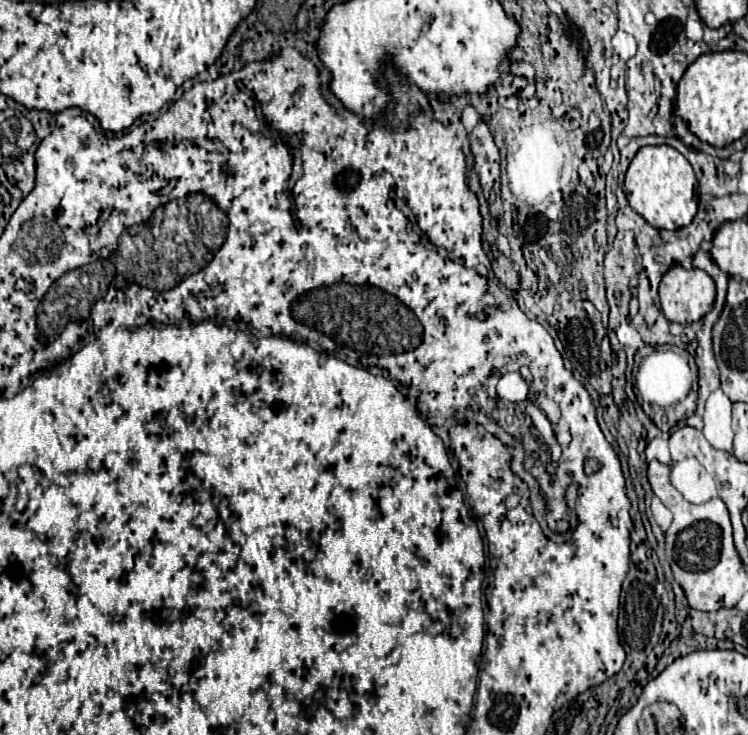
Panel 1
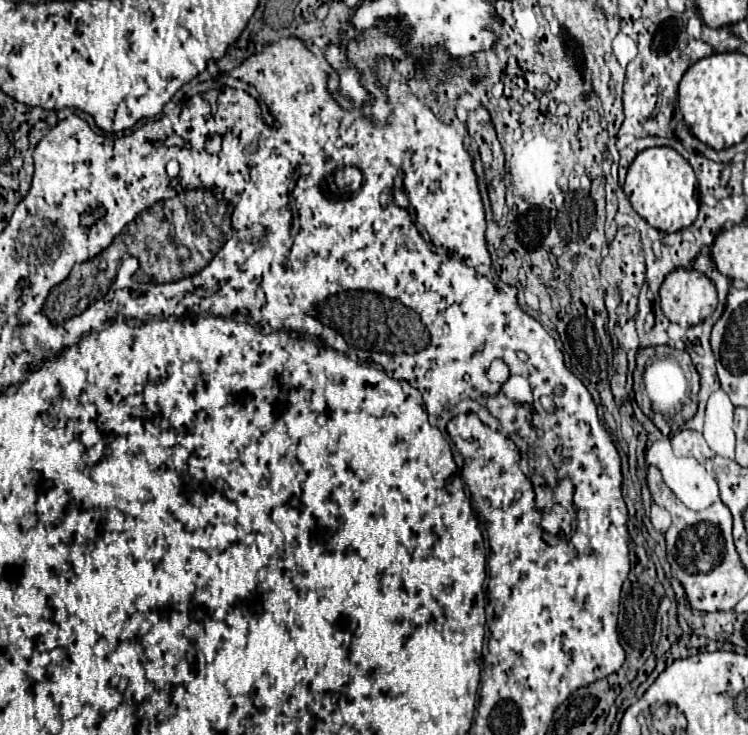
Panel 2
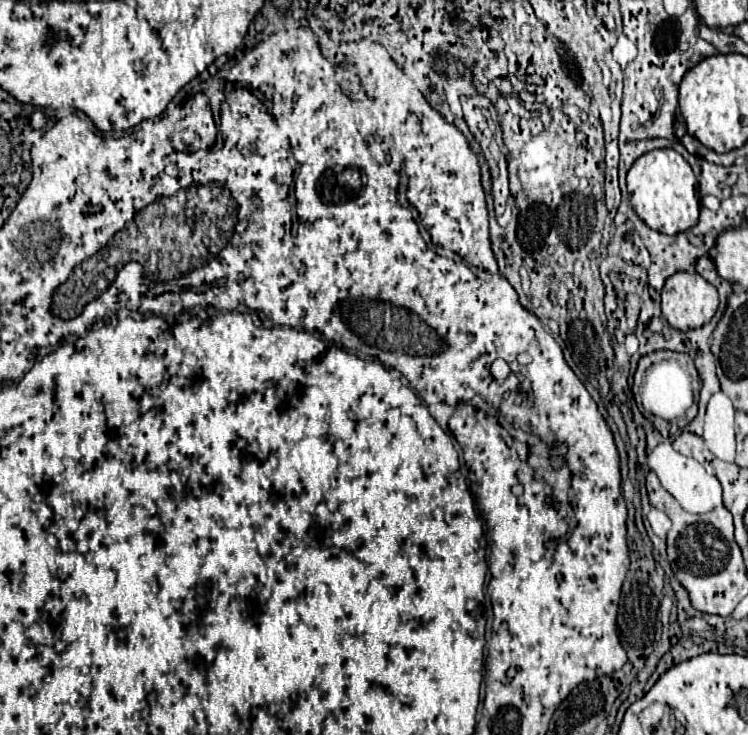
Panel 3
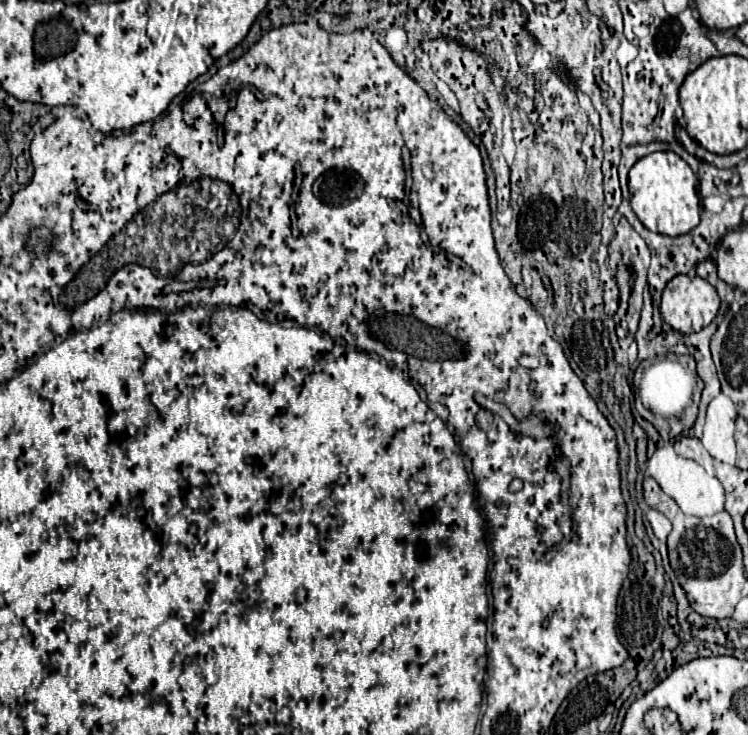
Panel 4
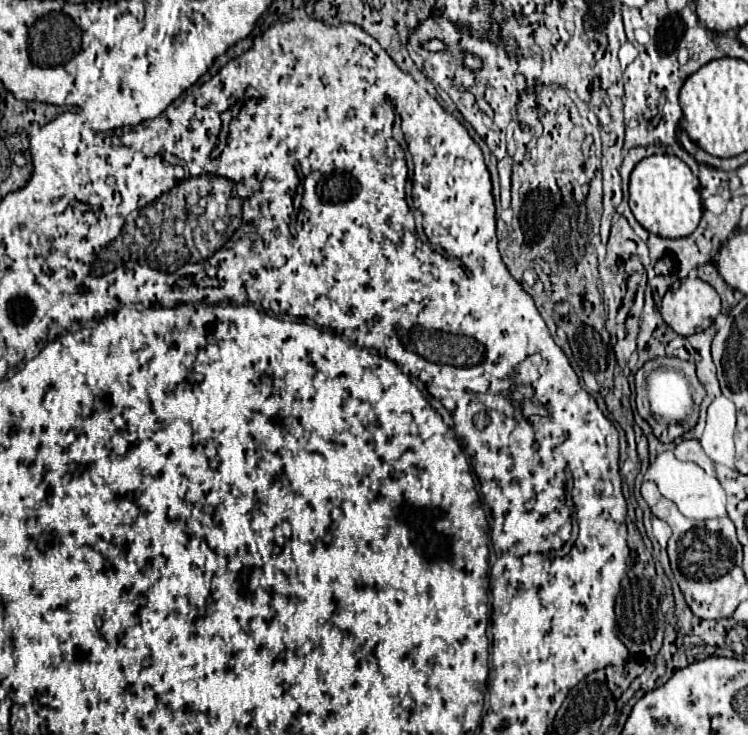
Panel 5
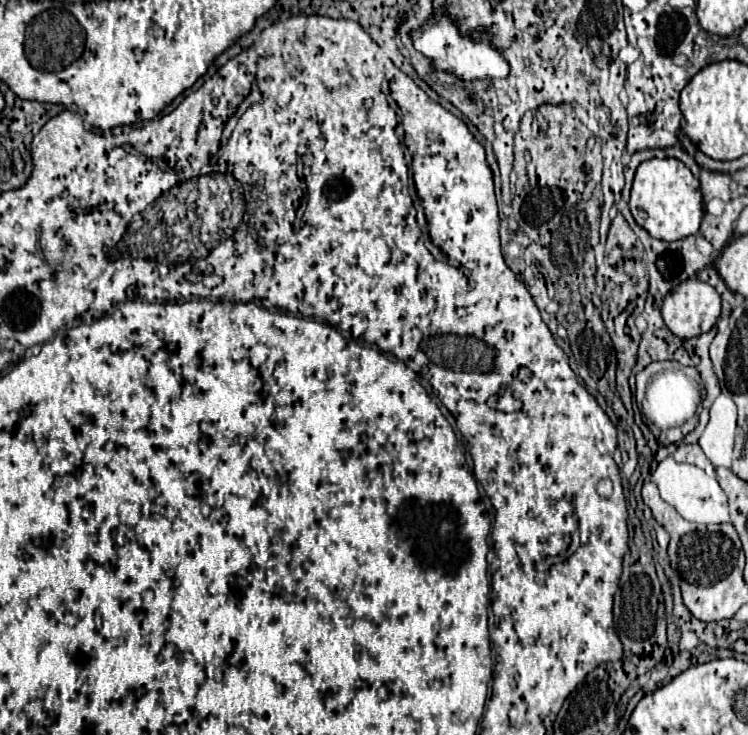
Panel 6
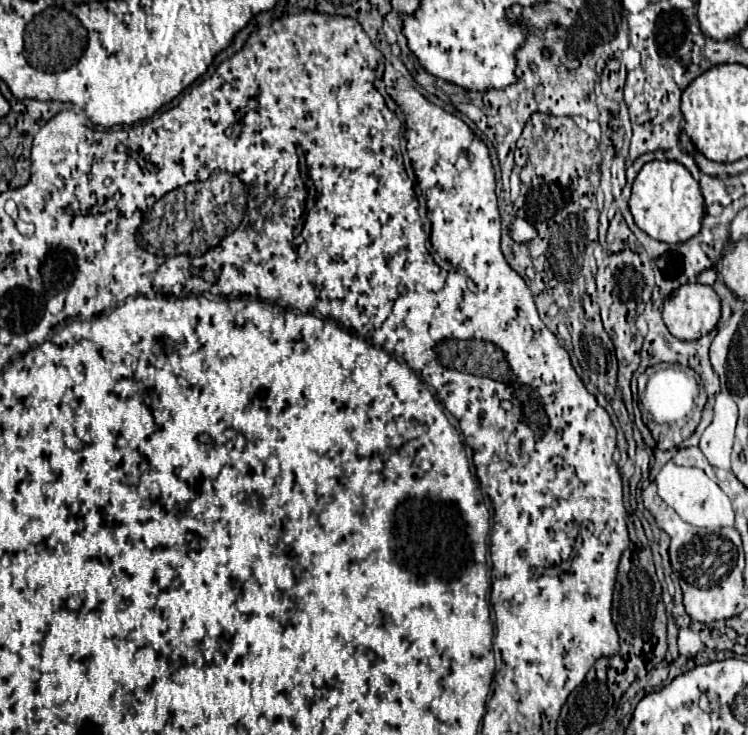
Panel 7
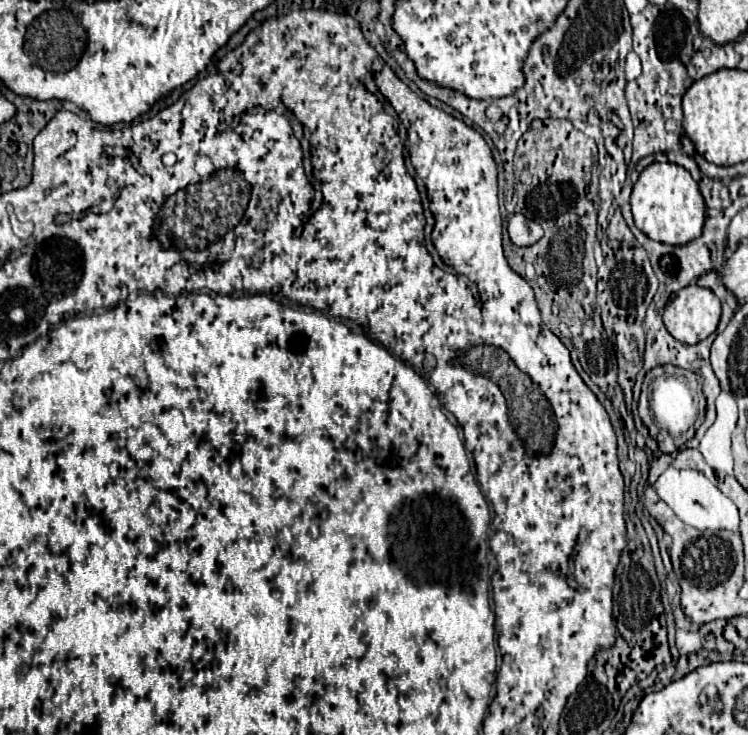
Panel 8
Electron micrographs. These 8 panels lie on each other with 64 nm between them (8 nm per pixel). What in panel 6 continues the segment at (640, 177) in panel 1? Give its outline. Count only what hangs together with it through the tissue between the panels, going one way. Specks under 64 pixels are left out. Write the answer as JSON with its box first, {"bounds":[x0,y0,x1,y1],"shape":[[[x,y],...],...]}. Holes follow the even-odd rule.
{"bounds":[630,158,704,242],"shape":[[[650,158],[642,162],[634,174],[630,210],[634,220],[654,238],[674,242],[692,236],[698,232],[704,214],[700,182],[692,176],[688,166],[676,158]]]}

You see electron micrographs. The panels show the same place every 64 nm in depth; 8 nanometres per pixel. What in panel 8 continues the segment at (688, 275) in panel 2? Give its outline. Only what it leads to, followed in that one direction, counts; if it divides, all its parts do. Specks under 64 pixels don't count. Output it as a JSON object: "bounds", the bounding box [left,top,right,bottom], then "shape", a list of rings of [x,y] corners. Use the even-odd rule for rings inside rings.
{"bounds":[664,286,720,344],"shape":[[[688,286],[676,292],[664,310],[668,332],[686,344],[708,338],[720,322],[720,300],[702,286]]]}

